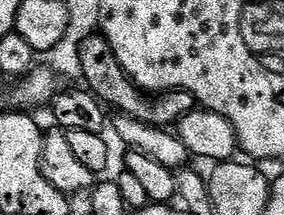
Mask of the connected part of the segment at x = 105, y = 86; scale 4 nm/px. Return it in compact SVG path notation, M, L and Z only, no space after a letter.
M95 33L86 37L81 45L81 65L82 65L82 83L87 90L91 91L105 108L111 109L113 112L121 115L128 115L134 121L142 121L146 125L154 125L155 127L171 128L179 123L181 117L186 113L197 110L198 104L196 98L189 91L165 91L153 97L151 94L145 93L129 75L122 69L122 65L118 65L118 57L114 57L114 49L110 49L110 41L106 41L103 34Z

